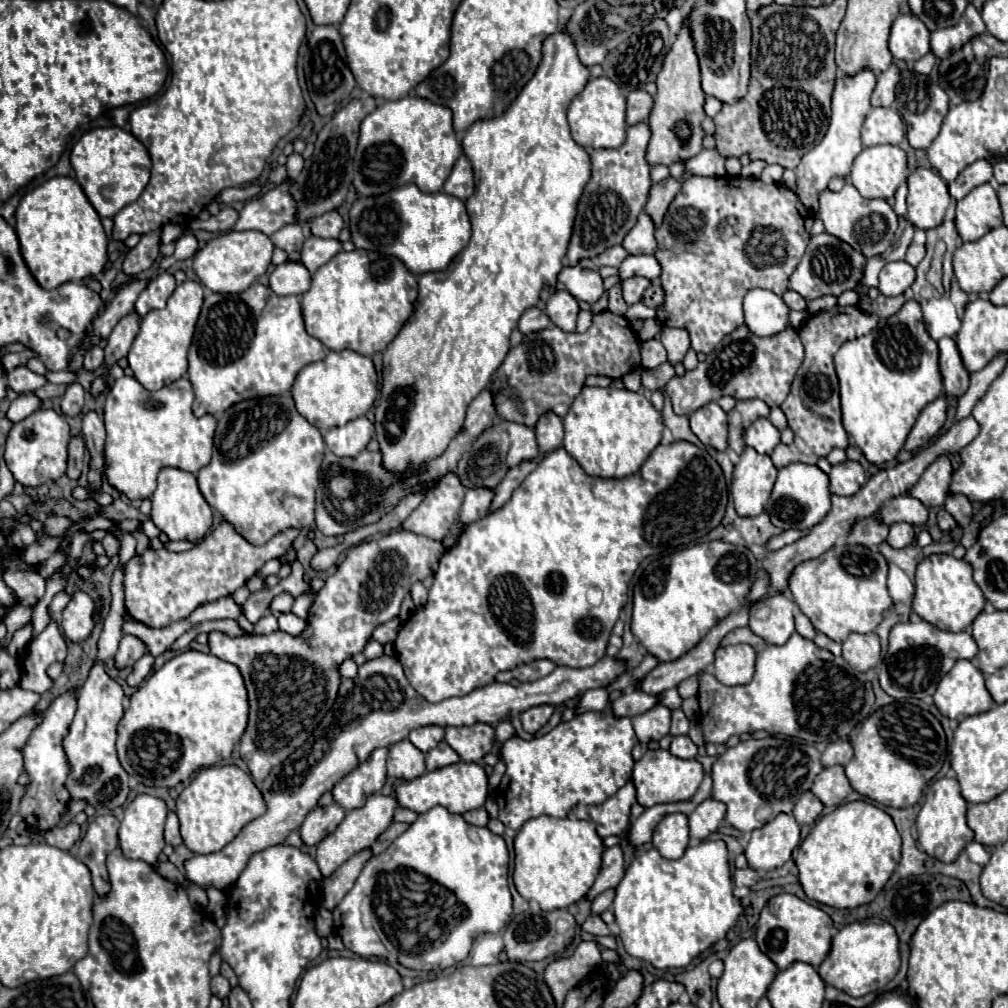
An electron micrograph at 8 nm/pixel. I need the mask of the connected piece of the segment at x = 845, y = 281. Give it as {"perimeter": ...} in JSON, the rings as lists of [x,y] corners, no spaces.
{"perimeter":[[[820,233],[810,239],[802,261],[798,263],[796,271],[790,275],[790,289],[800,293],[806,301],[824,295],[840,295],[842,291],[848,291],[860,283],[864,265],[866,265],[866,257],[862,253],[854,251],[848,243],[840,241],[830,233]]]}

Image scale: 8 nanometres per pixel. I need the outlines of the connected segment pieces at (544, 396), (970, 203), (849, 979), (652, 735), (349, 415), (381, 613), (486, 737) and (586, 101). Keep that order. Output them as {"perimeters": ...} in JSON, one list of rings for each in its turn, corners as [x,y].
{"perimeters":[[[[610,311],[594,315],[592,327],[586,333],[566,333],[552,325],[542,331],[524,335],[518,347],[512,347],[500,365],[500,369],[512,369],[508,383],[516,389],[520,409],[526,415],[524,425],[534,427],[538,417],[546,411],[554,411],[564,417],[574,397],[584,387],[588,375],[604,375],[618,379],[624,373],[640,367],[640,343],[630,323]]],[[[990,183],[974,187],[956,205],[956,229],[962,241],[978,241],[988,231],[1002,225],[998,195]]],[[[850,923],[832,937],[832,949],[824,963],[818,967],[818,975],[826,985],[832,985],[850,997],[864,997],[866,993],[886,987],[900,967],[898,937],[890,923]]],[[[656,705],[650,711],[636,715],[632,723],[640,743],[660,741],[670,731],[670,709],[664,705]]],[[[330,351],[322,361],[306,365],[292,387],[292,397],[298,413],[316,429],[326,431],[346,425],[352,419],[366,415],[378,395],[378,377],[370,357],[356,351]]],[[[404,529],[350,549],[310,607],[310,641],[296,641],[296,637],[282,631],[244,637],[210,633],[210,653],[234,663],[244,675],[250,717],[240,739],[240,757],[248,765],[256,785],[260,785],[272,767],[280,765],[318,727],[338,693],[338,665],[364,649],[376,625],[398,615],[400,603],[416,579],[432,575],[434,551],[438,565],[444,555],[442,543]]],[[[474,723],[472,727],[448,727],[444,741],[464,761],[476,763],[494,749],[494,727],[486,723]]],[[[608,77],[590,79],[582,93],[574,97],[574,101],[568,107],[568,125],[572,139],[586,147],[586,149],[598,149],[598,147],[620,147],[626,139],[626,97],[622,95],[620,87],[612,83]]]]}

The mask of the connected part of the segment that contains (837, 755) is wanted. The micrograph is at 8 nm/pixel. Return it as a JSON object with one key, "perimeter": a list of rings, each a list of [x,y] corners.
{"perimeter":[[[844,739],[834,741],[826,747],[826,751],[822,753],[822,765],[824,767],[832,767],[832,765],[846,765],[852,759],[852,745]]]}

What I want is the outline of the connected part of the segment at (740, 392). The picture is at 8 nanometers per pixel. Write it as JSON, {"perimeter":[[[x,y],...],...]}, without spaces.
{"perimeter":[[[742,325],[720,343],[722,345],[716,347],[706,361],[698,363],[696,369],[686,371],[682,377],[672,377],[666,385],[676,415],[690,415],[706,403],[718,401],[720,395],[730,395],[738,401],[760,399],[768,407],[778,407],[786,399],[794,375],[804,361],[804,347],[796,329],[786,329],[774,337],[758,337]]]}

